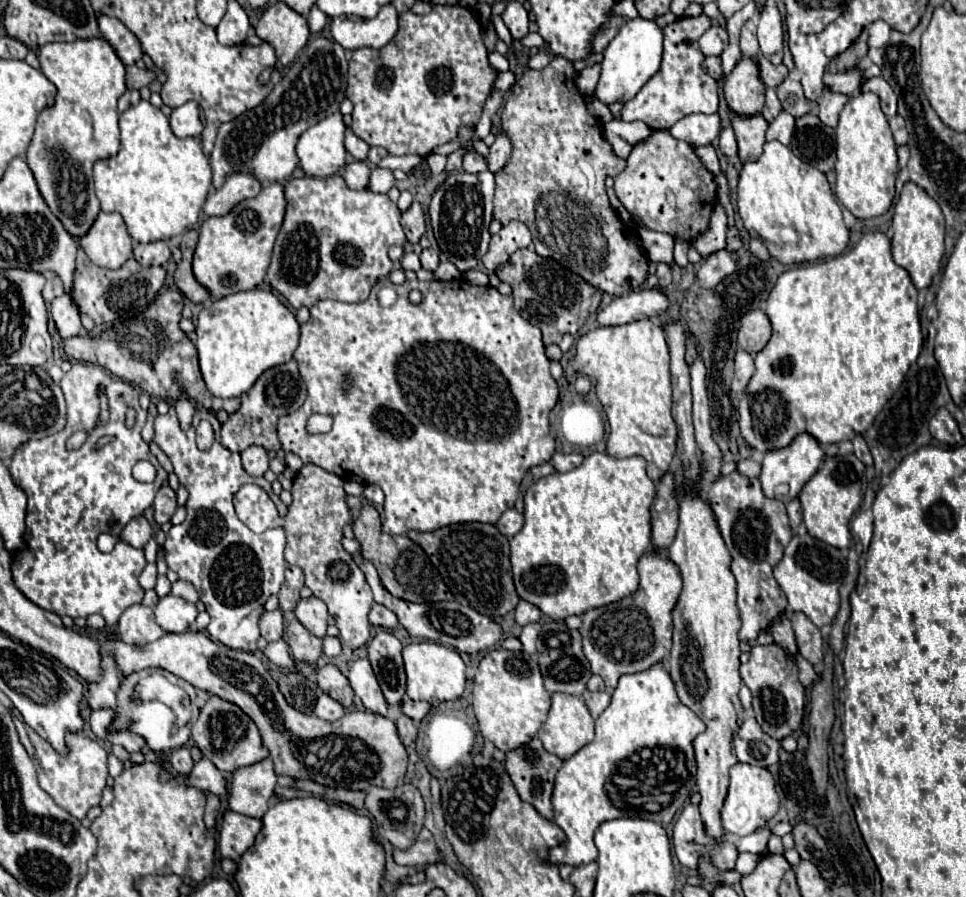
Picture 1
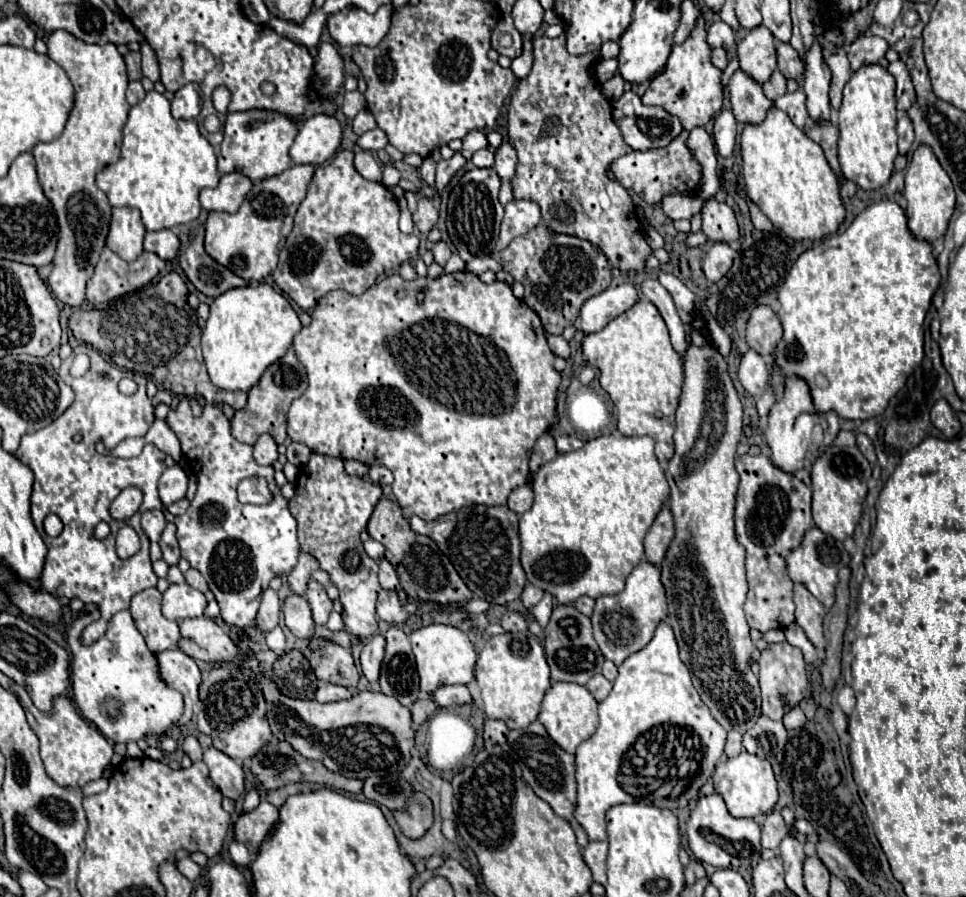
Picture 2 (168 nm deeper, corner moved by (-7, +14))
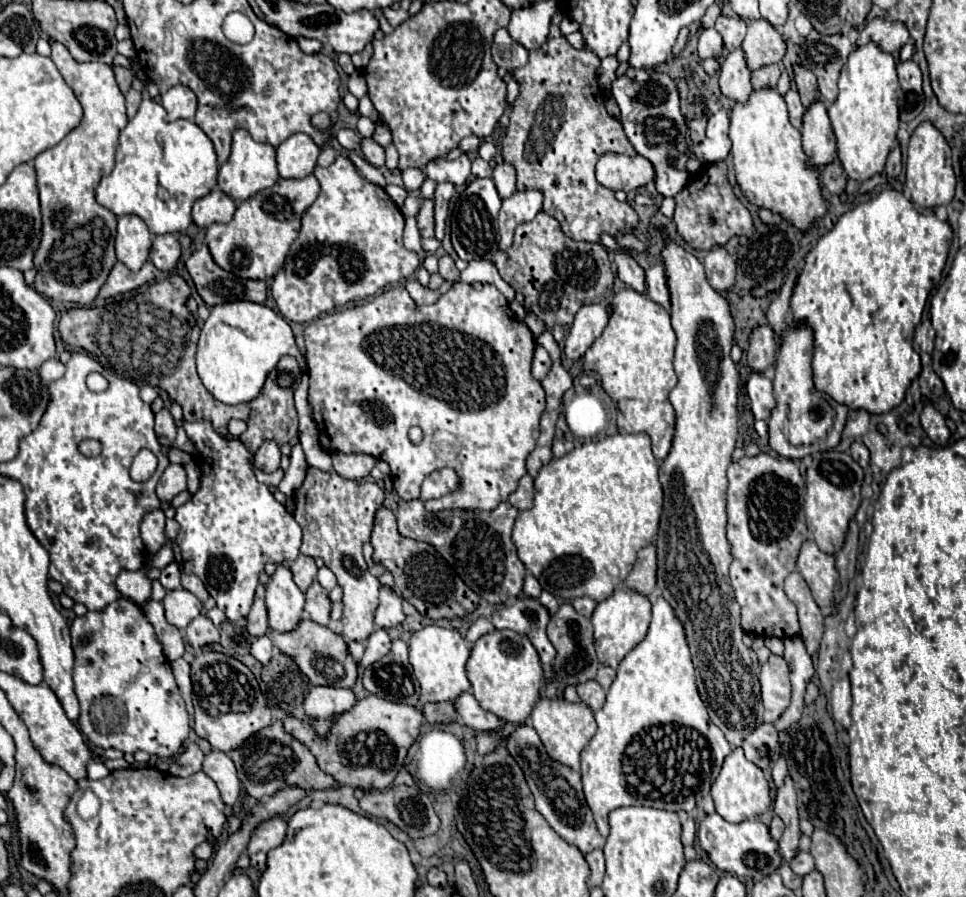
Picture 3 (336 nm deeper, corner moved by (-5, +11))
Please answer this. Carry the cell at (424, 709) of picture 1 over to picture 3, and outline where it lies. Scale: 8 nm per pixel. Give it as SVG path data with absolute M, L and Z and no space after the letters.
M462 692L462 696L452 700L452 704L454 704L454 710L458 712L460 722L474 728L476 732L478 730L492 730L492 728L502 724L500 718L496 718L494 714L482 710L480 704L476 702L476 698L470 692Z

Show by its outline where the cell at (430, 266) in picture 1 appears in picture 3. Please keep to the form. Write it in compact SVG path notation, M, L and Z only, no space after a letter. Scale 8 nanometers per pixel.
M444 254L444 256L440 256L438 258L438 264L440 264L440 276L444 278L444 280L458 280L458 268L454 266L454 260L448 256L448 254Z

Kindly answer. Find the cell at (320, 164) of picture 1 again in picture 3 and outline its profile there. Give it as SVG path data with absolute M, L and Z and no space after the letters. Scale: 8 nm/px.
M304 132L292 134L278 146L278 172L282 178L304 178L314 172L320 146Z

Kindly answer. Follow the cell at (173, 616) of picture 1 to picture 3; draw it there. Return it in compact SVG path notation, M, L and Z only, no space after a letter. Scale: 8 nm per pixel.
M184 588L170 590L162 600L162 604L166 610L166 620L180 630L186 628L188 622L200 616L202 612L202 602L192 592L186 592Z

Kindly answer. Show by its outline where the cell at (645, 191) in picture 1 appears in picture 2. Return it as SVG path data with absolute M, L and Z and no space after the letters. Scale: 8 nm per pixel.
M688 131L680 133L680 137L676 137L676 141L672 141L664 149L632 151L628 155L616 157L608 169L612 171L612 175L622 187L632 189L650 205L660 203L662 197L668 193L696 193L694 189L700 181L700 165L694 161L692 153L688 151L686 137L688 137Z

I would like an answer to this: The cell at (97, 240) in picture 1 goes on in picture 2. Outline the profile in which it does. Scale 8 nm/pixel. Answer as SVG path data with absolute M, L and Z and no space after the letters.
M132 207L112 209L112 225L108 233L106 247L118 253L126 261L136 261L138 255L144 251L144 223L140 219L140 211Z

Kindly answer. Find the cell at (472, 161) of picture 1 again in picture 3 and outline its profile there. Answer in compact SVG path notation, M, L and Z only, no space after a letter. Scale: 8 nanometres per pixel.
M478 156L478 158L474 158L474 162L472 162L472 176L492 178L492 166Z

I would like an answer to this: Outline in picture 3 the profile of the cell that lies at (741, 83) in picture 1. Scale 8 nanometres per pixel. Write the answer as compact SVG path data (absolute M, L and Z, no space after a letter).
M760 18L748 24L742 50L746 54L748 68L758 70L764 68L766 64L780 64L786 52L786 44L774 26Z

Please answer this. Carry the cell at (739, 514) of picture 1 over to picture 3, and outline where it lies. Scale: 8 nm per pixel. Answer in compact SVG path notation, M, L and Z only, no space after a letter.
M760 452L754 458L740 458L728 466L728 542L732 546L734 562L730 566L730 582L736 594L736 602L742 606L742 628L756 636L776 636L790 638L798 634L796 606L788 600L784 592L784 580L796 570L796 556L802 542L808 538L806 516L804 516L804 494L806 482L802 480L798 466L784 458L774 458Z

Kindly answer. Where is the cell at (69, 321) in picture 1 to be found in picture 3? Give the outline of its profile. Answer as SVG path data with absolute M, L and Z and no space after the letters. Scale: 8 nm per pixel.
M50 40L50 46L50 58L80 100L84 118L62 142L34 158L42 208L42 242L34 256L38 270L34 288L50 300L82 306L96 298L116 262L116 214L96 202L94 190L98 182L114 168L118 134L126 126L128 118L124 94L114 80L112 64L76 62L64 44Z

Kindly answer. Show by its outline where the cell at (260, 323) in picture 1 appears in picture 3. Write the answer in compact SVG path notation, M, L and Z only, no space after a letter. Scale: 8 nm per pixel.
M234 300L226 304L218 304L210 310L208 320L202 326L200 340L198 340L198 352L196 352L196 364L198 364L198 376L206 390L224 404L242 404L256 398L264 386L264 380L270 370L276 368L278 360L284 354L292 354L299 363L301 379L294 392L296 410L300 416L300 444L304 448L306 462L314 468L332 472L332 458L322 450L318 444L318 430L316 424L310 418L310 406L308 406L309 374L306 362L296 346L294 332L290 324L276 314L266 304L248 302L248 300Z

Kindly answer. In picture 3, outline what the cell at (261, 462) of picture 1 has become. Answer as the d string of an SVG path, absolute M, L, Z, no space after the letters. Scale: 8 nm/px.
M266 440L258 448L258 452L254 454L254 466L260 468L260 470L264 470L264 472L274 472L274 470L280 468L280 456L282 454L280 454L278 444L272 442L272 440Z

